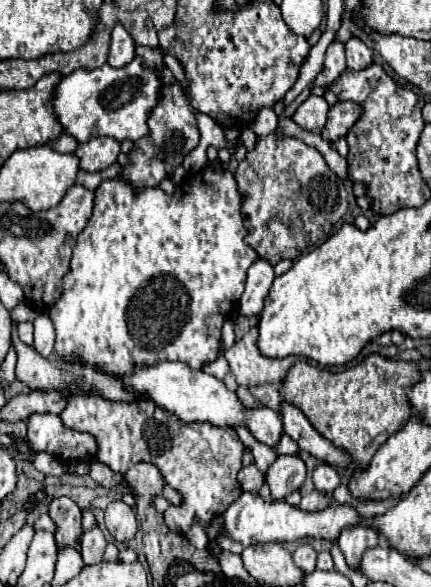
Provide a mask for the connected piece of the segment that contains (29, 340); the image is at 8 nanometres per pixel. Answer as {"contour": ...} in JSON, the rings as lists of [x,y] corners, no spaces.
{"contour":[[[19,323],[17,325],[17,333],[19,333],[19,339],[25,343],[25,345],[33,345],[33,323]]]}

